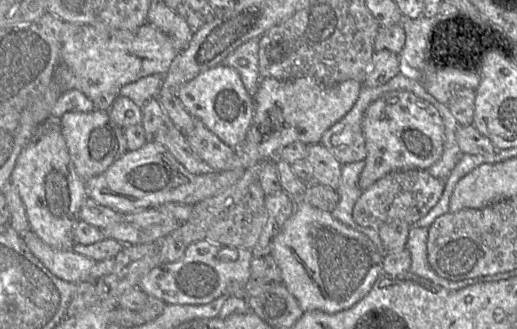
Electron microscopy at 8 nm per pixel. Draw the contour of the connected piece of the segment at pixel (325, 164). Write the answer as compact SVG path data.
M321 143L308 145L307 162L312 168L313 180L336 190L340 184L340 161Z

